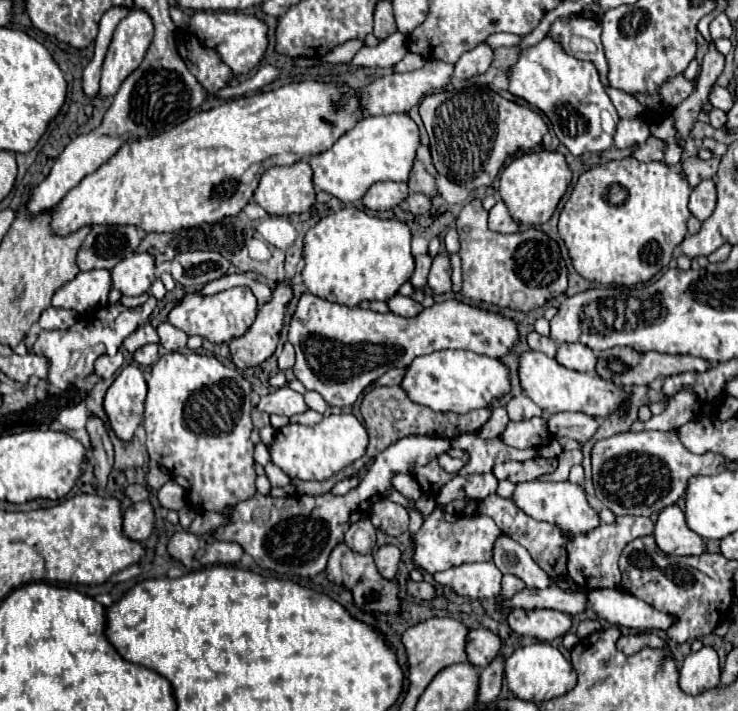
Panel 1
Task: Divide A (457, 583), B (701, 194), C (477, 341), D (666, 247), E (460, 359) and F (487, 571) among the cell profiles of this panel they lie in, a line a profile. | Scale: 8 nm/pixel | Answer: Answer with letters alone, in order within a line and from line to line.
A F
B
C
D
E

